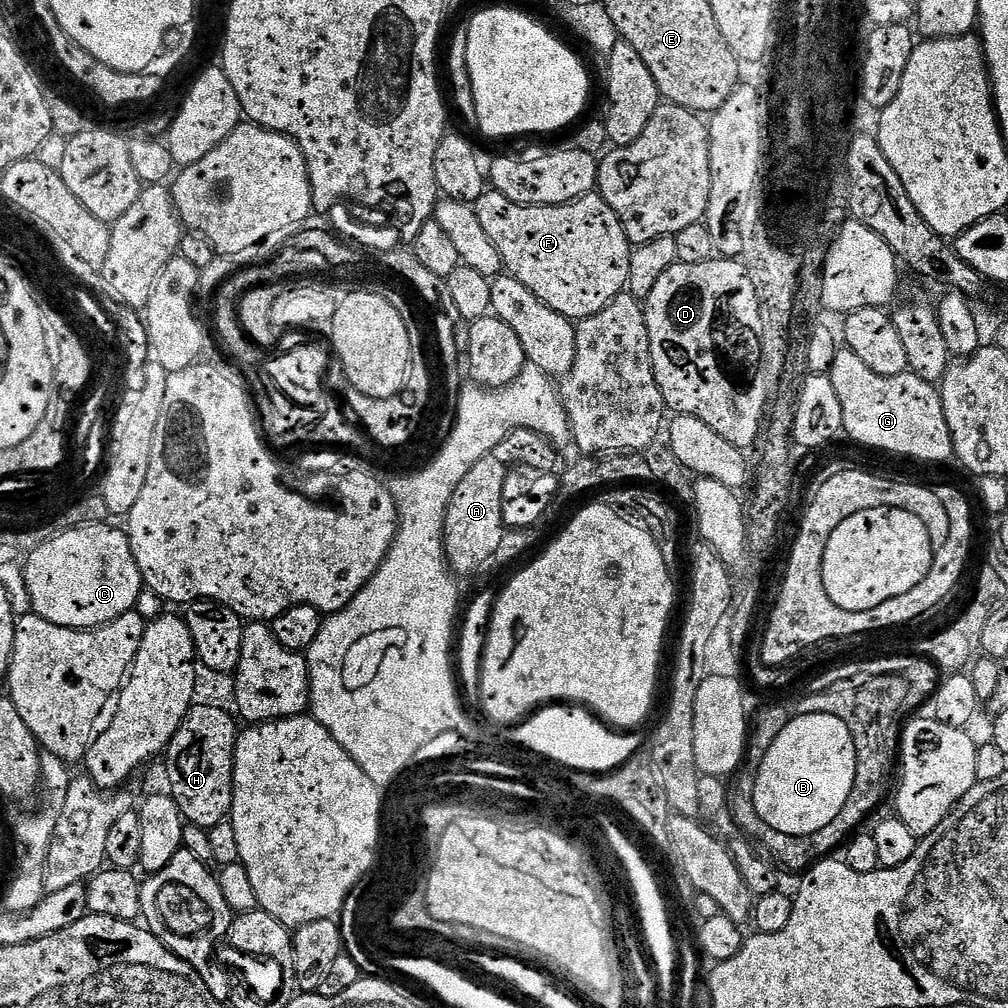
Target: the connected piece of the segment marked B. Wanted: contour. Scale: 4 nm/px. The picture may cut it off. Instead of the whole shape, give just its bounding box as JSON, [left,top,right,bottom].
[754,714,856,836]

